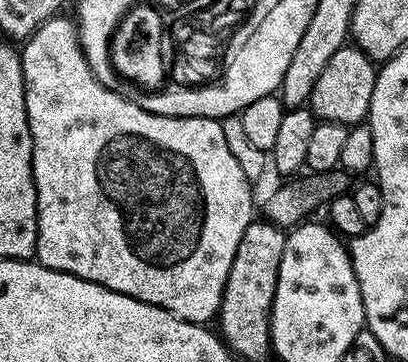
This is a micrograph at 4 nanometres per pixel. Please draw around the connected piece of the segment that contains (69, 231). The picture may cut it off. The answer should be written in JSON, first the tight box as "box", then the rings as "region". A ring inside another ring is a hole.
{"box":[19,18,255,324],"region":[[[61,18],[48,19],[35,34],[24,40],[19,51],[25,82],[27,121],[33,138],[33,180],[37,190],[36,262],[53,271],[62,271],[68,275],[98,283],[100,287],[130,295],[144,303],[162,307],[178,319],[186,319],[188,323],[208,324],[210,322],[208,319],[212,315],[214,318],[220,312],[223,289],[231,273],[231,261],[235,261],[235,253],[239,249],[239,241],[243,241],[243,233],[247,233],[247,225],[255,219],[253,215],[254,184],[247,179],[239,163],[235,161],[234,154],[228,149],[227,140],[223,137],[221,128],[222,120],[159,115],[156,110],[149,108],[148,111],[145,108],[148,106],[126,97],[120,90],[109,85],[104,87],[93,76],[96,75],[94,68],[87,65],[81,42],[77,40],[76,22],[72,18]]]}

